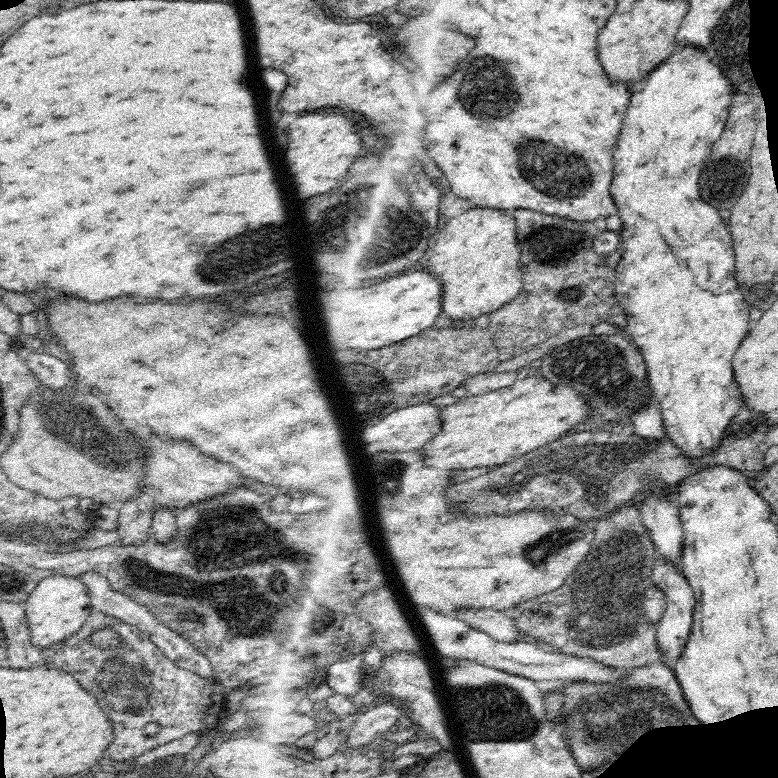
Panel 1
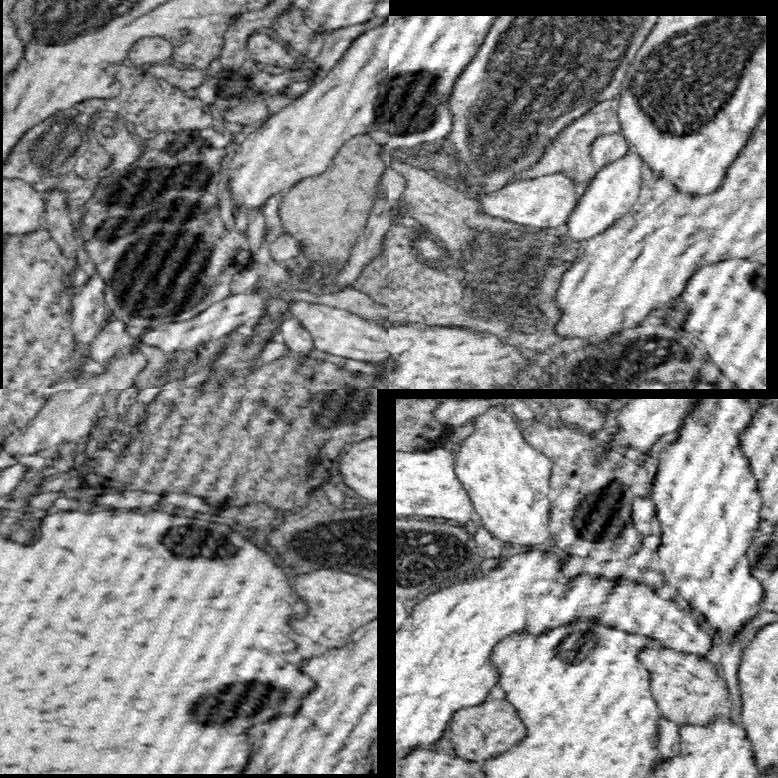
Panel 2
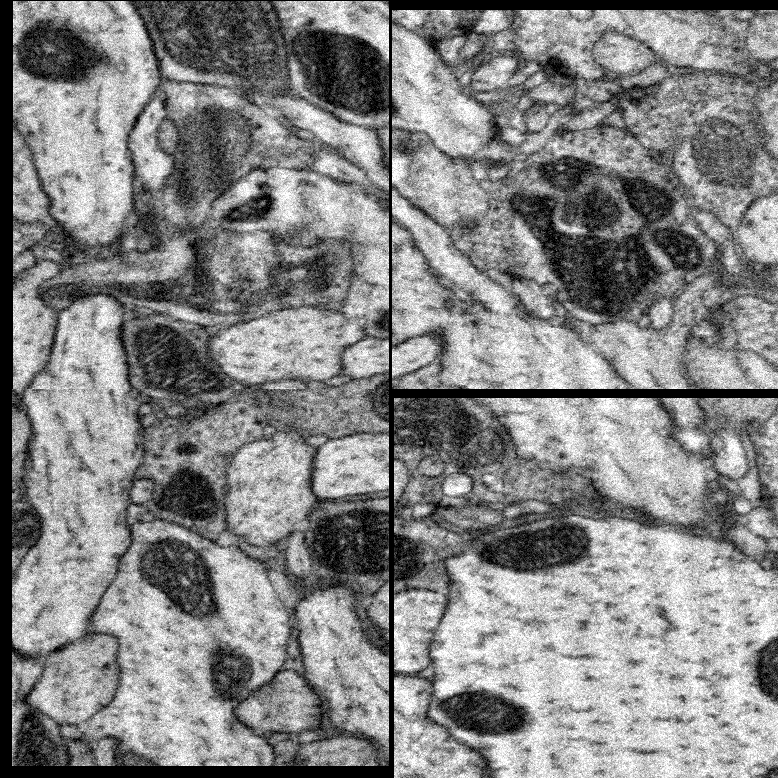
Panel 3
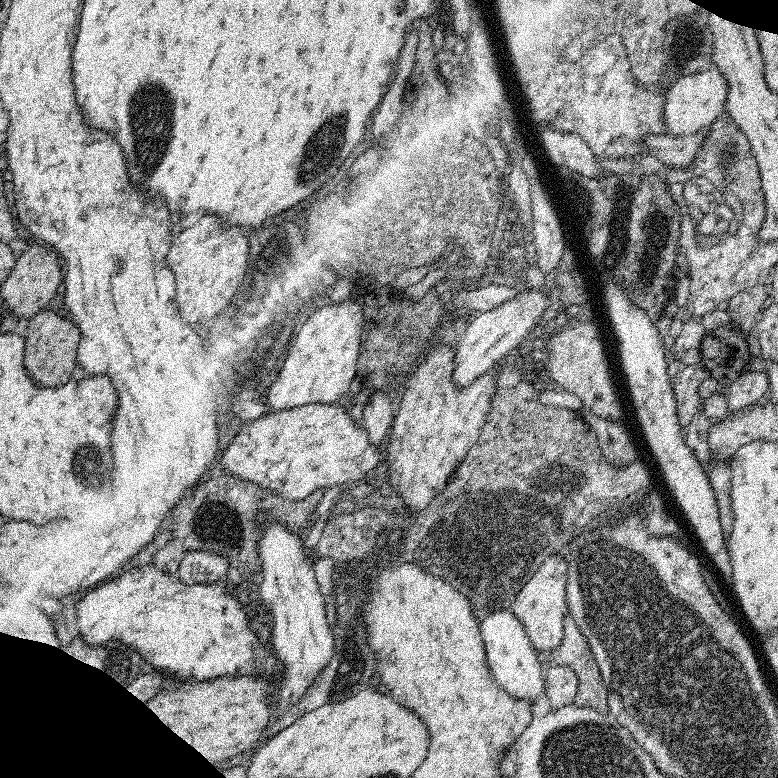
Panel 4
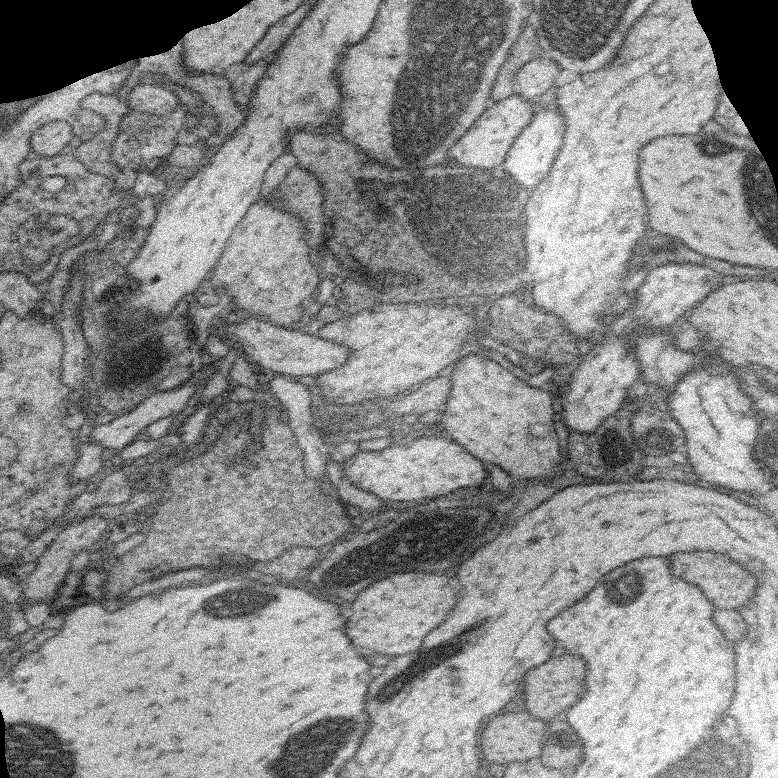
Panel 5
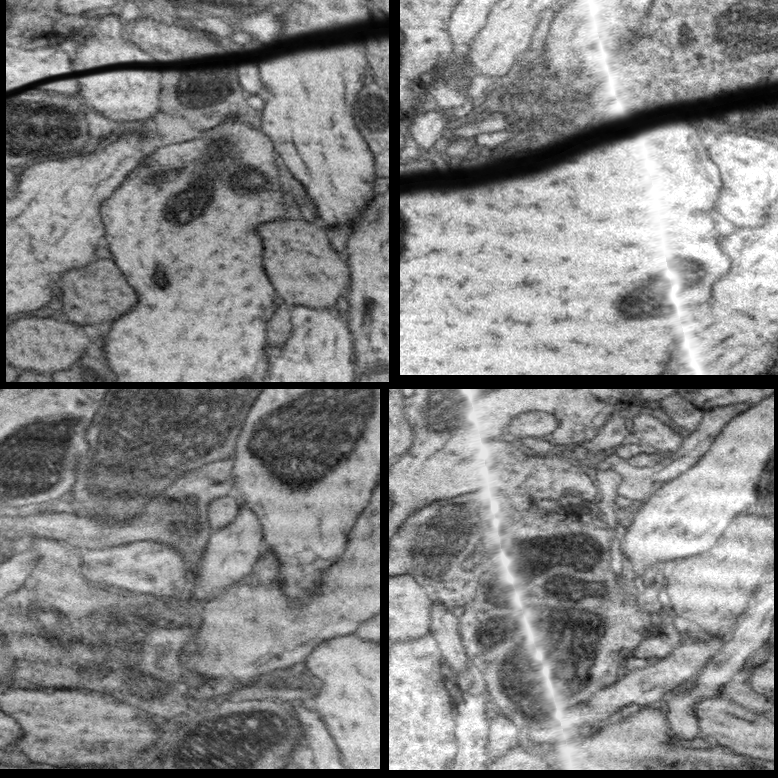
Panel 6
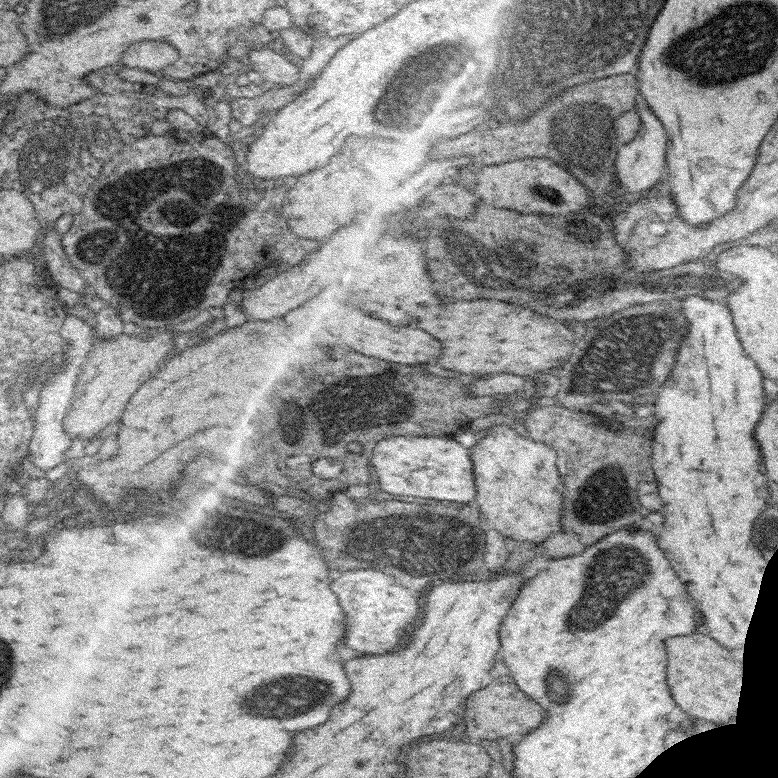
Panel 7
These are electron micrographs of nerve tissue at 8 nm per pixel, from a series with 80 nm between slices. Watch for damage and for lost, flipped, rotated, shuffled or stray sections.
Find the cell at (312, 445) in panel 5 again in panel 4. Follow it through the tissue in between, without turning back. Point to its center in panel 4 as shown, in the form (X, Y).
(487, 299)

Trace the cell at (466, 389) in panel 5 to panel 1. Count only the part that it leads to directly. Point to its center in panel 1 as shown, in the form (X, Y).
(477, 254)

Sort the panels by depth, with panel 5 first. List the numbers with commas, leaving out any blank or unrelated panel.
5, 4, 2, 6, 7, 3, 1

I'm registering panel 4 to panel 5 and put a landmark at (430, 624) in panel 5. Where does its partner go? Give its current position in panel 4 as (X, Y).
(182, 278)

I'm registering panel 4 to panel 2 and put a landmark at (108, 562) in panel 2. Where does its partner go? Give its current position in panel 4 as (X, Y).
(337, 70)

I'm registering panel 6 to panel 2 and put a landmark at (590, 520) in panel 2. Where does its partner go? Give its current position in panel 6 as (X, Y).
(194, 86)

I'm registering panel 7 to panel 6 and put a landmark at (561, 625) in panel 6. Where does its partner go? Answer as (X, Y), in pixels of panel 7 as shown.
(173, 251)

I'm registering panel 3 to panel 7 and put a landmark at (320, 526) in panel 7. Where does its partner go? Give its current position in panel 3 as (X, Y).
(466, 543)

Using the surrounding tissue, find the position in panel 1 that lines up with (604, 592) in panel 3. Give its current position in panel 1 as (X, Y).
(161, 224)

